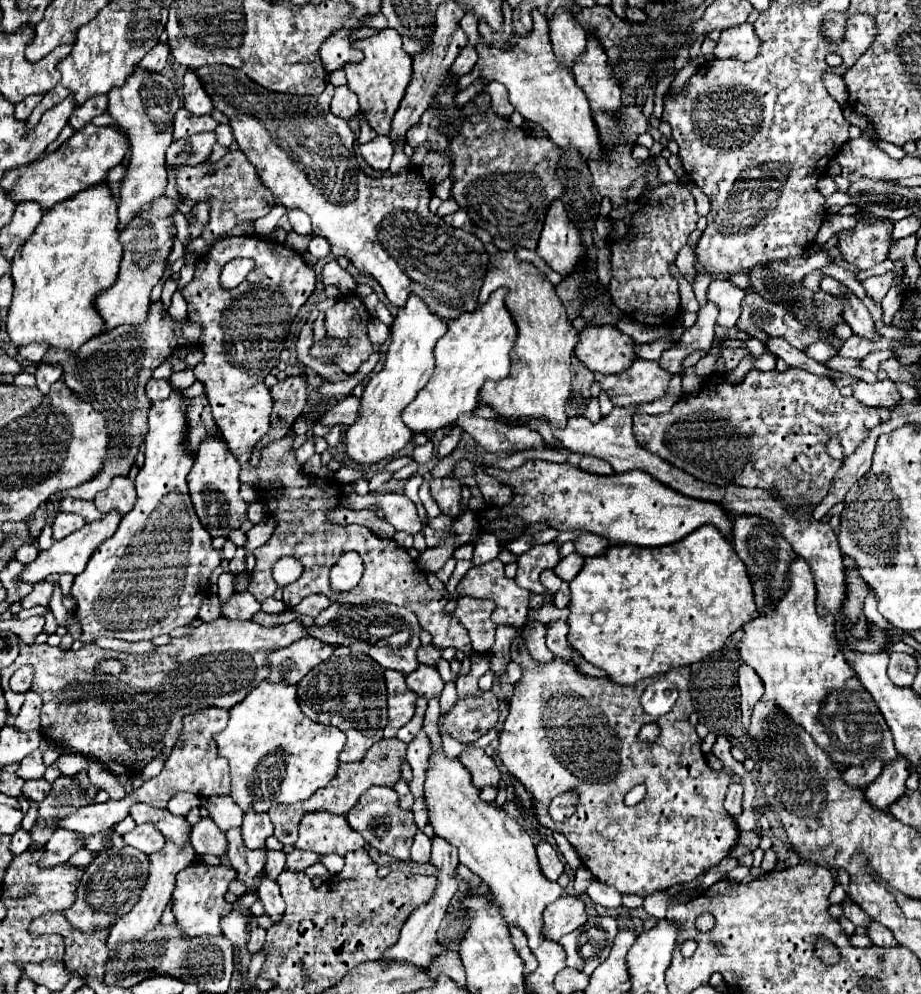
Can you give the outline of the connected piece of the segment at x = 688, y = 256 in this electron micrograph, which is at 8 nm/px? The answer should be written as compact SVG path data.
M680 251L676 257L676 265L684 277L690 277L692 271L692 251Z

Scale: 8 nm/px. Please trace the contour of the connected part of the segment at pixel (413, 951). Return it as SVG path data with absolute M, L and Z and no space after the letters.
M432 837L432 859L430 859L432 865L438 867L438 885L436 885L436 893L434 897L424 903L422 907L418 907L412 917L408 917L408 921L404 923L402 927L402 935L400 935L400 941L392 947L386 949L384 953L384 959L386 961L410 961L410 963L416 963L416 965L424 965L428 967L432 963L434 957L438 957L442 953L442 945L438 941L438 929L448 913L448 903L452 899L452 895L456 893L458 889L458 879L454 875L454 869L458 865L458 853L456 853L456 847L454 845L448 845L448 841L444 841L442 837Z

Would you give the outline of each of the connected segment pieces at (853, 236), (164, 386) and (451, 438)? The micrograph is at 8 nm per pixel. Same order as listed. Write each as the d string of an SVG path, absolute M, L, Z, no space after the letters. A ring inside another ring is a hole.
M858 215L858 225L850 231L840 233L842 257L854 263L858 269L870 269L886 259L892 243L890 233L892 233L890 223L882 221L866 223Z
M150 379L146 385L146 395L150 397L150 401L166 399L170 391L172 391L172 387L170 387L168 379Z
M454 427L454 429L452 429L452 433L440 441L440 445L438 445L438 455L440 455L440 457L450 455L450 453L452 453L452 449L458 445L458 439L460 439L460 429L458 429L458 427Z

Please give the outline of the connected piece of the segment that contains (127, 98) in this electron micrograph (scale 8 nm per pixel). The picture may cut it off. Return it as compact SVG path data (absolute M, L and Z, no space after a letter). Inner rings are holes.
M140 65L132 69L128 81L120 89L112 89L108 93L108 113L110 117L128 131L130 137L130 165L128 173L122 181L118 217L120 227L124 227L136 213L148 207L154 197L164 195L166 189L166 159L164 153L172 143L172 121L180 107L180 99L176 95L174 83L162 73L144 73Z

